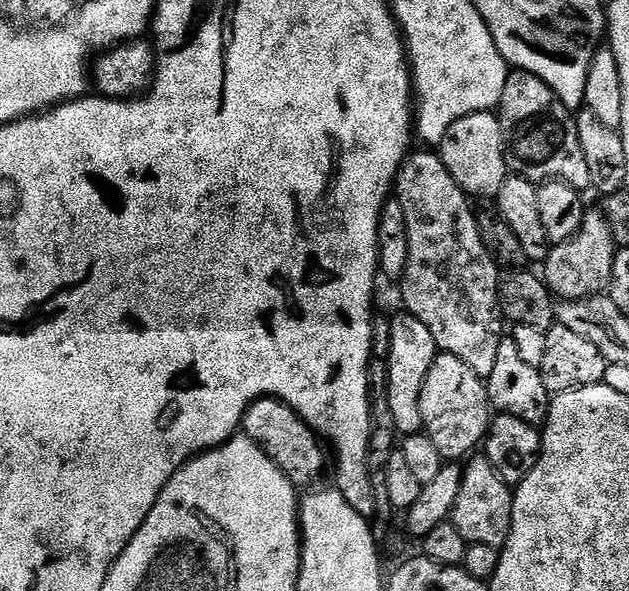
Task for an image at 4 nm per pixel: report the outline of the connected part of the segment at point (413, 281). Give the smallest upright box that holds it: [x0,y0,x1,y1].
[393,152,528,379]

